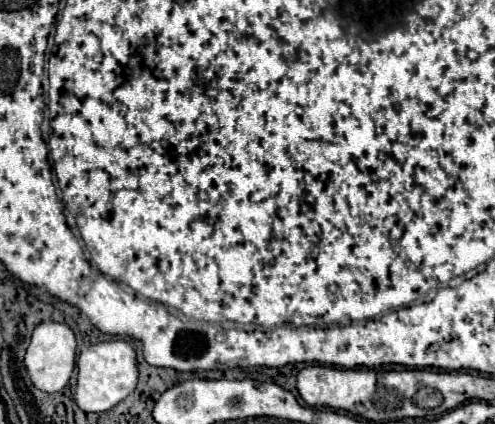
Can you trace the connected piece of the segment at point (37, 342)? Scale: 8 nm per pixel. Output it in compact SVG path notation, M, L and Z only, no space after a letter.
M56 321L40 323L32 333L32 341L28 345L24 363L26 363L26 369L28 369L32 383L38 389L42 389L46 393L62 391L68 385L70 375L76 367L76 337L74 337L74 331L66 323L56 323Z

